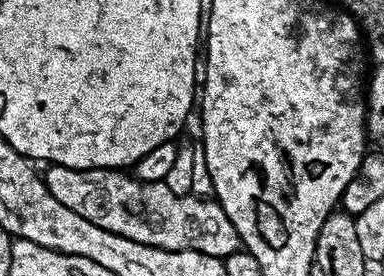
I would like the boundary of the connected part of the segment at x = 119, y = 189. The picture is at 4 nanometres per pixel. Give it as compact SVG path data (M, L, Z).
M47 165L45 171L47 173L44 172L42 178L49 187L49 195L53 195L53 199L57 199L60 203L65 203L65 207L69 207L69 211L77 211L77 215L81 215L81 219L89 219L89 223L93 223L97 227L105 227L105 231L113 231L113 235L121 235L125 239L133 239L133 243L145 243L158 249L168 249L169 251L185 251L186 249L189 251L201 251L205 255L213 255L220 259L227 257L230 253L240 252L241 242L237 235L237 227L233 227L229 215L225 215L225 211L219 206L218 201L212 199L210 196L190 195L191 197L186 197L183 194L185 192L176 191L166 181L142 181L141 178L123 169L74 169L73 167L61 167L60 165Z

